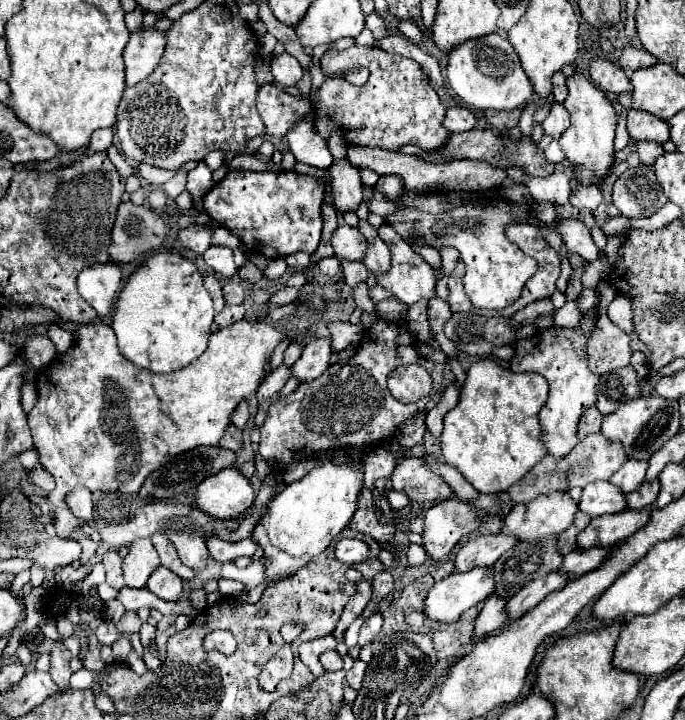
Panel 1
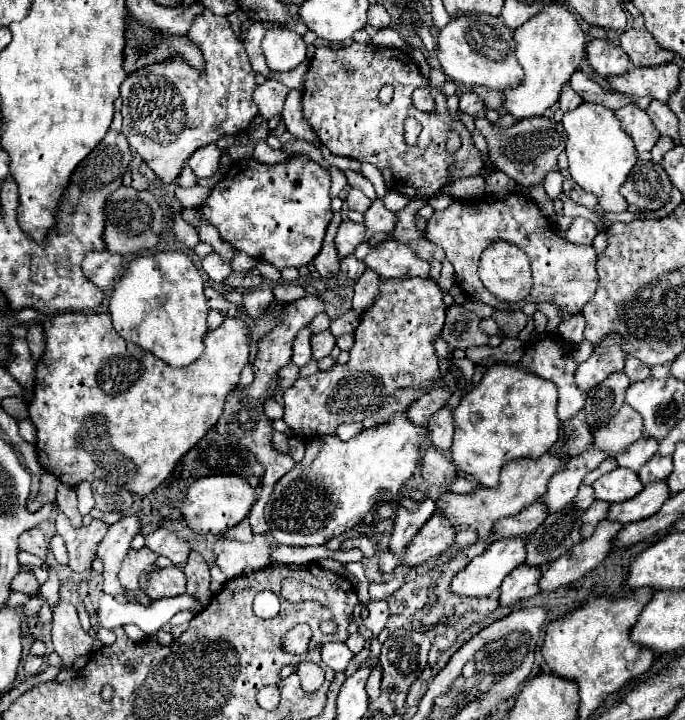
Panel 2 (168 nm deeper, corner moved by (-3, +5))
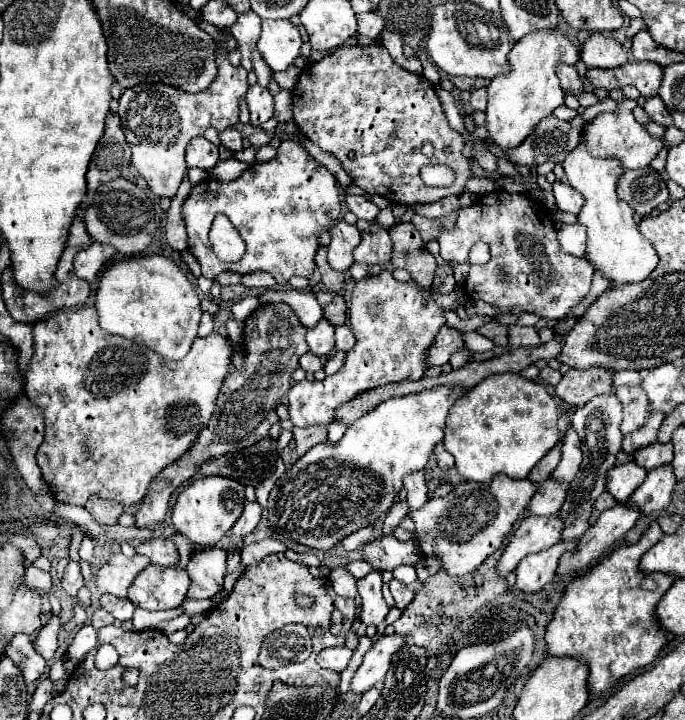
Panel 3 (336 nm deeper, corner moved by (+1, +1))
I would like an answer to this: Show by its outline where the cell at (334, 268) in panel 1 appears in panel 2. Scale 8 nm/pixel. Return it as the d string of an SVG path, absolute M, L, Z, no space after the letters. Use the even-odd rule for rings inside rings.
M345 256L345 258L341 258L341 260L339 260L339 268L341 268L341 272L343 272L347 278L351 278L351 280L357 280L357 278L365 272L365 264L359 262L355 256Z

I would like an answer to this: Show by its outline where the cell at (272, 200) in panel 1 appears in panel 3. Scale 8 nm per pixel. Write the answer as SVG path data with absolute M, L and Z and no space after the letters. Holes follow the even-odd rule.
M285 140L277 148L275 158L263 164L253 164L233 182L219 182L207 176L191 188L183 204L183 222L189 234L189 252L199 260L205 278L213 278L225 270L241 276L249 272L269 272L277 284L287 284L291 276L309 278L315 270L315 252L319 234L329 230L337 220L339 184L335 176L309 156L303 144ZM217 214L225 214L247 242L247 252L239 262L221 262L213 256L209 230Z

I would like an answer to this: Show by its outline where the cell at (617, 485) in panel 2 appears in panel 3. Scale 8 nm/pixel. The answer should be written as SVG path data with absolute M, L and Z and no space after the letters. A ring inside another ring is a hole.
M635 462L617 464L607 474L607 490L613 494L615 500L627 502L629 496L637 490L637 486L641 486L645 476L647 476L647 470L637 466Z

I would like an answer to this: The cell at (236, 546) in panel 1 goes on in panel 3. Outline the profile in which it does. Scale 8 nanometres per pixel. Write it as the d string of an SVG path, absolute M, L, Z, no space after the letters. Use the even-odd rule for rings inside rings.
M245 502L245 508L243 508L241 518L235 522L235 526L231 530L233 536L235 538L249 536L257 528L259 520L261 520L261 506L257 502Z

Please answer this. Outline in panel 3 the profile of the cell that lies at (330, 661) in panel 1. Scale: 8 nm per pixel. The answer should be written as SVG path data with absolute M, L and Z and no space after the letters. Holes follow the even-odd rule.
M325 648L317 656L317 664L339 674L349 664L349 658L351 658L349 648Z

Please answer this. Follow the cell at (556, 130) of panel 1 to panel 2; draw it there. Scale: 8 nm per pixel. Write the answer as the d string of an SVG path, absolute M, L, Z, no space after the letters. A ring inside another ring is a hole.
M565 86L565 90L561 90L559 108L561 108L563 112L571 112L571 110L575 110L579 104L581 104L581 96L577 96L577 94L571 90L571 86Z

